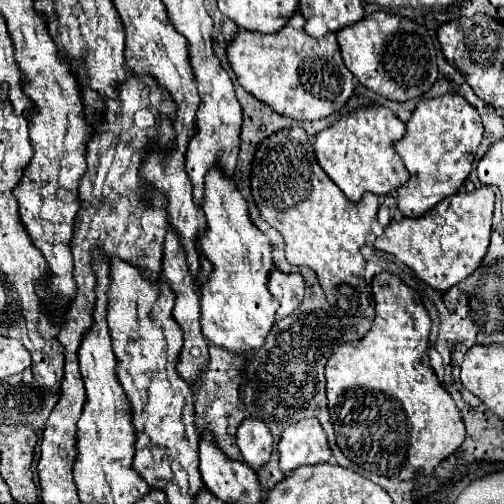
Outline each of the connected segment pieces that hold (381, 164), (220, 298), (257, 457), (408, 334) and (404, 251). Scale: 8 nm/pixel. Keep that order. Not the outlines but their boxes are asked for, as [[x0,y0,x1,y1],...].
[[316,106,408,202],[202,170,278,354],[236,418,272,470],[326,272,466,480],[374,186,494,290]]

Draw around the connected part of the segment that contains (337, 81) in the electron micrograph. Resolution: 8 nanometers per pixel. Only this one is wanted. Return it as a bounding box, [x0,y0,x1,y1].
[226,12,354,120]

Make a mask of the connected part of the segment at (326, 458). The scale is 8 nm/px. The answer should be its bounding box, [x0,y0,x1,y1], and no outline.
[278,418,332,474]

